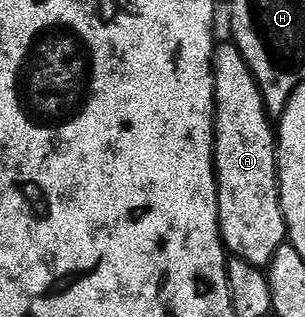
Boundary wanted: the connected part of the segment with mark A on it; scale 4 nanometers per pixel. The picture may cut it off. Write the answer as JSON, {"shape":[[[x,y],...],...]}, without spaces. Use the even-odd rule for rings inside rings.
{"shape":[[[221,42],[212,54],[216,86],[214,162],[220,214],[220,235],[229,256],[267,269],[274,253],[285,246],[288,226],[280,204],[280,173],[276,161],[278,135],[264,108],[258,81],[235,42]]]}

